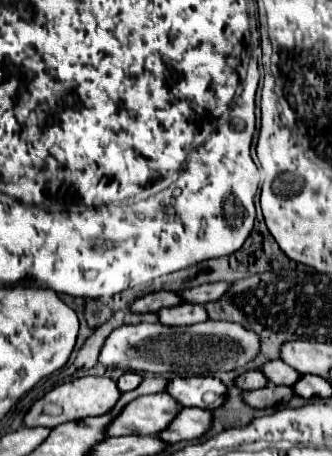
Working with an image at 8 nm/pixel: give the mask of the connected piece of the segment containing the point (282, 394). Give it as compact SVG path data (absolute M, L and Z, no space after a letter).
M272 383L266 389L244 393L246 403L256 407L256 409L276 407L278 403L288 403L292 397L294 397L294 389L292 387L280 387L280 385L272 385Z

